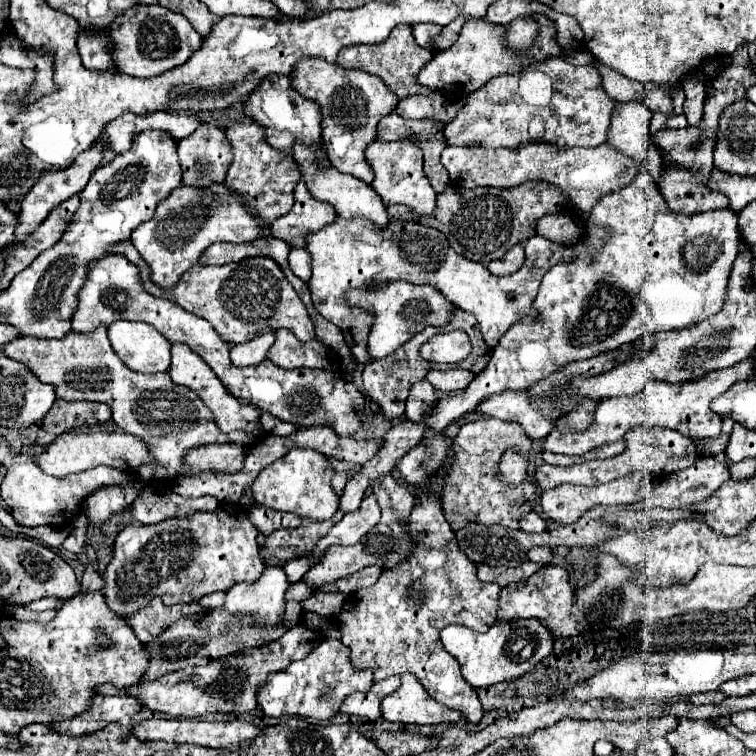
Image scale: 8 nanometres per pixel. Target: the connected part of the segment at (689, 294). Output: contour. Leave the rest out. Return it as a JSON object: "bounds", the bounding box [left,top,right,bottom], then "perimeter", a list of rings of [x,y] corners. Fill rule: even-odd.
{"bounds":[341,170,741,512],"perimeter":[[[641,170],[639,176],[635,176],[635,180],[627,184],[627,188],[619,188],[619,192],[603,196],[603,200],[595,204],[591,220],[595,226],[611,228],[611,236],[605,240],[605,244],[597,252],[591,252],[583,240],[575,244],[577,258],[569,264],[561,262],[553,266],[539,286],[539,294],[533,302],[535,310],[539,312],[539,318],[533,320],[525,316],[521,322],[511,326],[509,332],[501,338],[499,346],[493,350],[487,368],[477,374],[465,390],[443,396],[433,408],[433,412],[425,416],[425,420],[403,420],[385,434],[383,448],[379,448],[379,452],[361,468],[361,472],[347,482],[345,494],[341,498],[343,512],[355,512],[359,508],[365,490],[373,484],[373,480],[385,476],[387,472],[395,474],[395,460],[401,460],[403,454],[407,454],[415,444],[419,444],[427,430],[443,432],[461,414],[473,412],[483,398],[507,390],[525,390],[537,380],[553,374],[563,364],[569,364],[573,360],[587,360],[599,352],[621,348],[623,344],[631,344],[641,336],[663,330],[689,328],[691,324],[713,316],[723,306],[727,282],[741,242],[737,230],[737,214],[729,208],[703,212],[697,216],[673,214],[667,208],[663,196],[659,194],[651,174],[647,170]]]}

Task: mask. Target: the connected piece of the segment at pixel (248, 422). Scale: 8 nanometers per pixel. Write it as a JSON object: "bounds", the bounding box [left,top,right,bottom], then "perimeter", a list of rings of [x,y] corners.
{"bounds":[168,343,263,435],"perimeter":[[[177,343],[173,346],[173,360],[171,360],[171,370],[168,370],[171,379],[177,385],[183,385],[197,392],[197,396],[207,402],[209,410],[215,414],[215,422],[219,424],[221,432],[233,432],[233,430],[245,430],[252,435],[262,435],[263,430],[259,424],[262,410],[239,402],[237,398],[233,398],[223,384],[219,382],[219,378],[215,376],[215,372],[211,372],[211,368],[207,368],[207,364],[203,359],[193,352],[186,344]]]}

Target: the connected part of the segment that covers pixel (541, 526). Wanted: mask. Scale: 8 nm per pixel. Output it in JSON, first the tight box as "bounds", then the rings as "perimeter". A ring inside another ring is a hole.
{"bounds":[519,512,547,532],"perimeter":[[[529,512],[519,522],[519,530],[523,530],[523,532],[545,532],[547,530],[547,522],[545,522],[545,518],[541,514]]]}

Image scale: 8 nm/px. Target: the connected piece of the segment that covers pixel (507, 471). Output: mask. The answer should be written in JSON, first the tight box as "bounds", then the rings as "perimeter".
{"bounds":[497,448,527,486],"perimeter":[[[513,448],[503,452],[497,472],[499,472],[499,478],[503,478],[507,486],[515,486],[523,482],[527,478],[527,456]]]}

